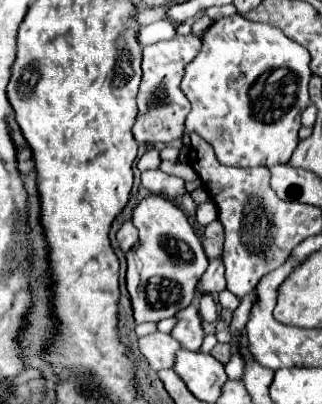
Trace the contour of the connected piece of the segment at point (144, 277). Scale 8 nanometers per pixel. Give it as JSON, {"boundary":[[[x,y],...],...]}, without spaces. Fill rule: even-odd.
{"boundary":[[[147,195],[145,199],[141,199],[133,211],[133,223],[139,229],[139,241],[127,251],[127,291],[131,293],[135,321],[143,323],[173,317],[177,315],[177,311],[189,307],[189,303],[195,299],[195,287],[201,275],[207,271],[209,259],[185,213],[161,195]]]}

